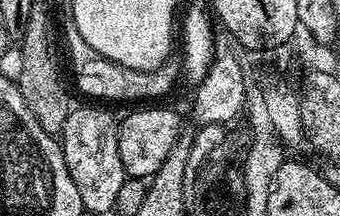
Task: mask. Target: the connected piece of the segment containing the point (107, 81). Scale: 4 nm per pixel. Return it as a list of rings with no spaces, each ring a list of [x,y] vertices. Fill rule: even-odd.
[[[67,16],[65,21],[58,25],[58,30],[65,44],[66,54],[69,56],[69,71],[73,76],[74,90],[78,94],[80,91],[81,94],[88,95],[91,98],[88,100],[102,101],[107,105],[112,105],[111,103],[139,105],[144,101],[162,100],[159,98],[169,94],[180,82],[180,79],[175,76],[175,67],[158,67],[155,71],[138,71],[109,61],[104,55],[97,53],[97,49],[93,49],[93,45],[89,45],[85,37],[81,37],[81,29],[77,29],[77,21],[71,16]],[[73,74],[75,74],[75,79]]]

